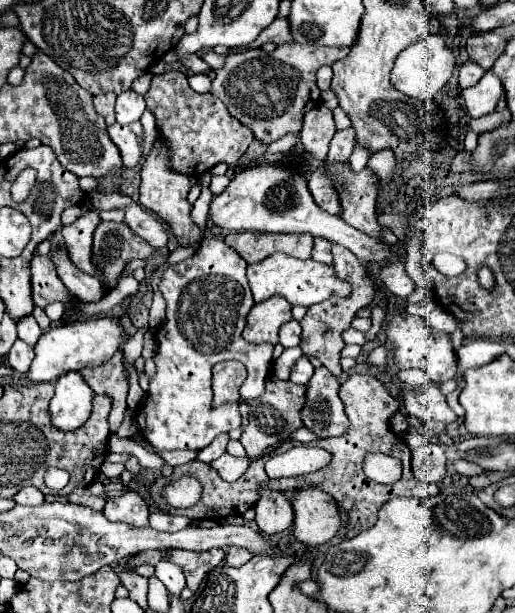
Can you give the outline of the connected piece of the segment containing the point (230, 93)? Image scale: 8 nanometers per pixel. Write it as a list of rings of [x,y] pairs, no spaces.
[[[297,42],[279,44],[269,54],[261,48],[243,54],[229,54],[227,64],[217,70],[217,76],[213,78],[211,94],[217,96],[239,122],[249,126],[259,142],[271,144],[285,134],[301,132],[303,116],[319,106],[321,100],[317,70],[345,58],[347,54],[347,46],[329,48]]]

